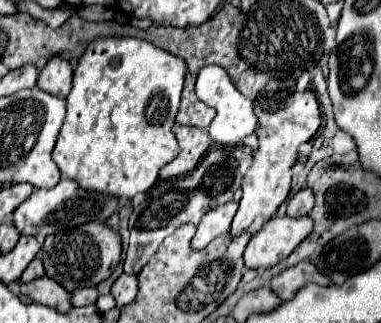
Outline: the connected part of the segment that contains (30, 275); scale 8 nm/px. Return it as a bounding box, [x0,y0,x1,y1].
[22,258,44,282]

